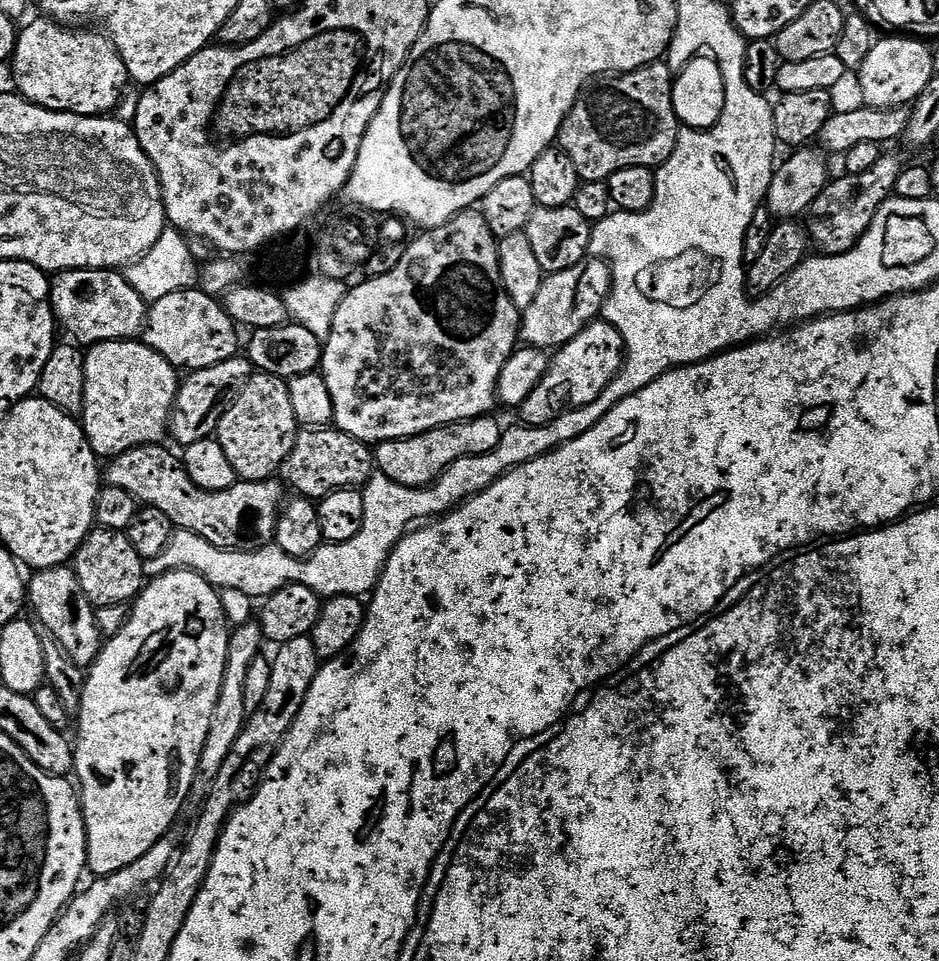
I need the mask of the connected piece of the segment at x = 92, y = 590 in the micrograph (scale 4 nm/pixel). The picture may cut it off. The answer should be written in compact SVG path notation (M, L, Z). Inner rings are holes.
M102 527L88 533L74 557L74 571L80 589L84 591L84 597L88 599L89 604L100 610L124 606L135 601L144 591L144 568L145 560L138 554L138 550L134 550L134 546L130 546L125 533L111 532Z

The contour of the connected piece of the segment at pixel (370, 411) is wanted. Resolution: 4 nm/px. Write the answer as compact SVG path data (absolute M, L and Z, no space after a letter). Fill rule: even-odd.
M469 210L466 212L458 213L455 218L450 222L446 222L442 226L437 228L429 228L420 237L413 242L412 245L407 245L404 248L404 257L398 262L398 266L394 266L394 270L390 270L390 274L382 274L381 276L374 276L371 278L361 279L361 284L354 288L349 287L342 298L341 305L338 306L338 310L335 311L333 328L330 330L329 338L323 341L322 344L322 355L320 357L319 371L324 377L326 382L326 390L330 390L330 398L334 402L334 414L336 415L334 424L339 431L350 434L356 440L361 440L363 444L369 446L375 446L378 444L385 444L391 440L401 440L407 436L417 436L423 432L429 432L435 428L440 428L443 424L459 424L462 420L477 420L479 416L487 416L493 411L492 407L497 407L498 404L498 385L500 382L500 375L502 370L506 366L506 362L512 357L512 353L516 351L518 347L518 337L520 334L520 318L522 315L521 309L514 306L514 302L510 302L510 298L506 294L504 284L500 280L500 263L496 257L496 250L498 247L498 238L490 230L490 226L486 226L486 218L484 217L483 211L480 210Z

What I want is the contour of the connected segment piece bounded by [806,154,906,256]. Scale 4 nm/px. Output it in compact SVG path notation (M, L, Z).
M881 155L878 162L874 162L874 166L870 166L870 170L866 170L866 174L840 174L840 177L833 179L822 190L822 194L818 194L818 198L813 202L811 208L806 213L806 231L811 247L817 253L826 256L837 256L843 252L849 252L857 242L864 237L868 227L874 222L876 212L885 204L886 201L896 191L896 179L898 174L902 174L902 170L906 167L906 160L900 156Z

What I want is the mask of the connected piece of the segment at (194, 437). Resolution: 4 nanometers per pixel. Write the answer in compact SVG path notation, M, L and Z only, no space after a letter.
M240 354L230 357L226 362L218 362L218 366L188 372L179 385L176 403L172 405L172 414L168 418L170 436L173 436L180 446L209 439L215 433L224 411L235 402L236 395L253 375L252 363Z

